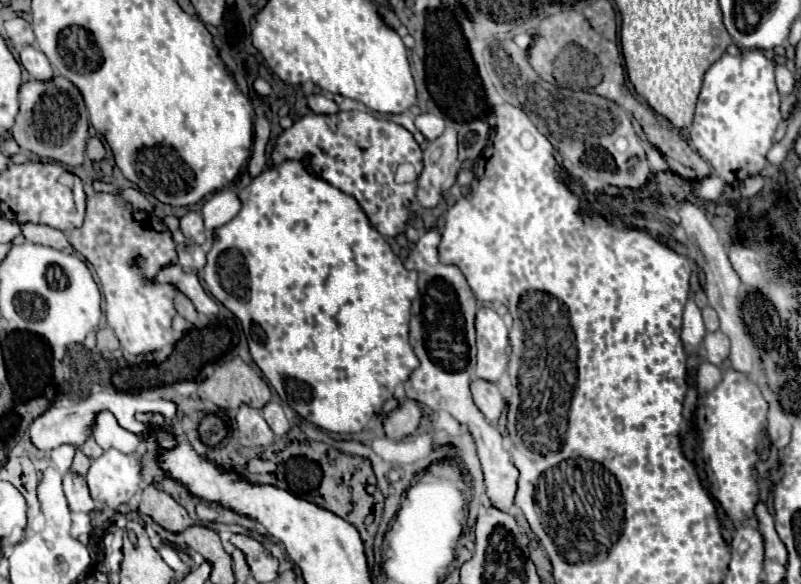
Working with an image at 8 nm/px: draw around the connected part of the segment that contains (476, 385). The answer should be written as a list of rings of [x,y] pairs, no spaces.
[[[476,378],[470,382],[470,390],[472,390],[472,398],[474,398],[474,404],[478,406],[478,410],[486,416],[488,422],[496,424],[502,414],[502,408],[504,408],[504,398],[502,398],[498,386]]]

